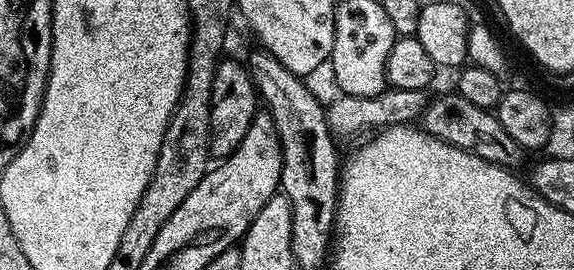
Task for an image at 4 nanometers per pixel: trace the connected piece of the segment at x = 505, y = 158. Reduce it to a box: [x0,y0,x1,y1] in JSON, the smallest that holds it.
[424,93,524,169]

